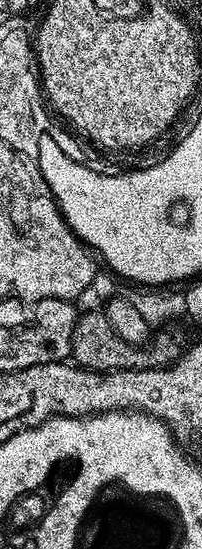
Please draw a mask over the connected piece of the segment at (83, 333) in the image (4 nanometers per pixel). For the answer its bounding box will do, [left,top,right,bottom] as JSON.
[71,310,181,370]

